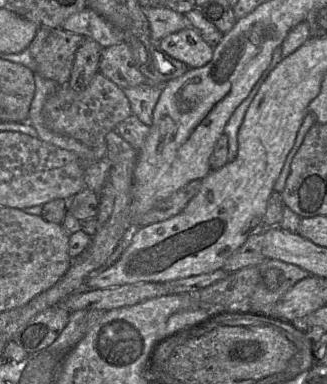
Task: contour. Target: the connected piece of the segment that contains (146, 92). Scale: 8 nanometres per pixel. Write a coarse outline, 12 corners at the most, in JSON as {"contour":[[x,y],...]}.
{"contour":[[163,85],[123,89],[132,113],[150,126]]}

